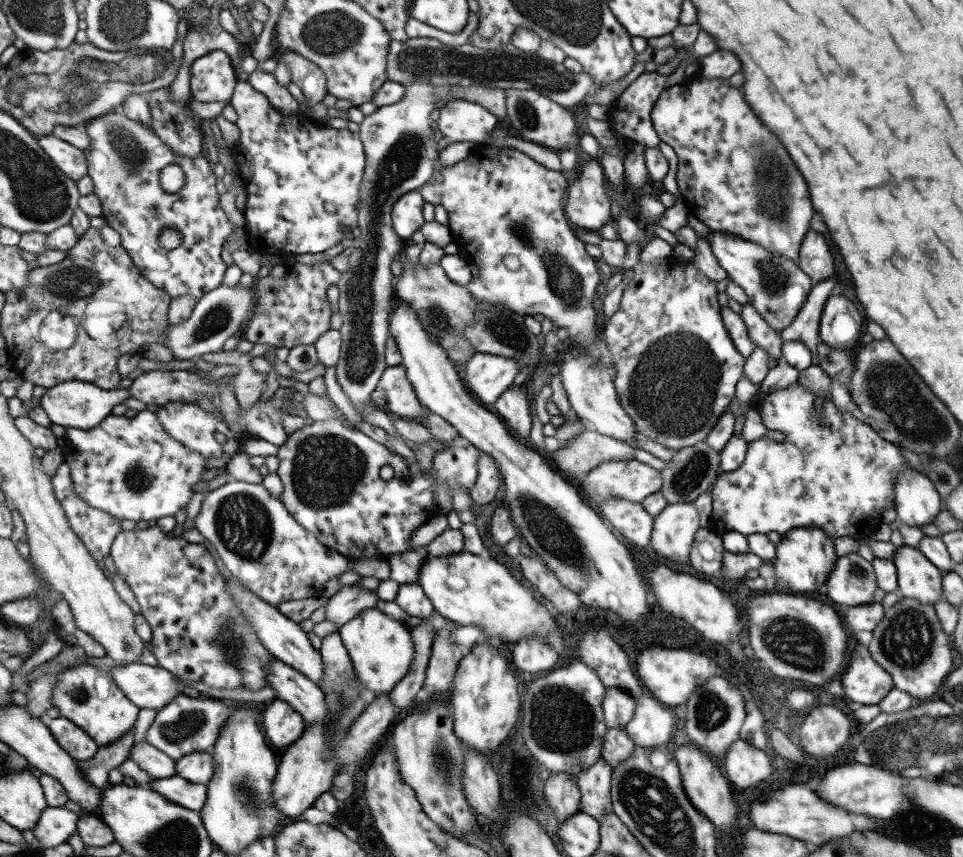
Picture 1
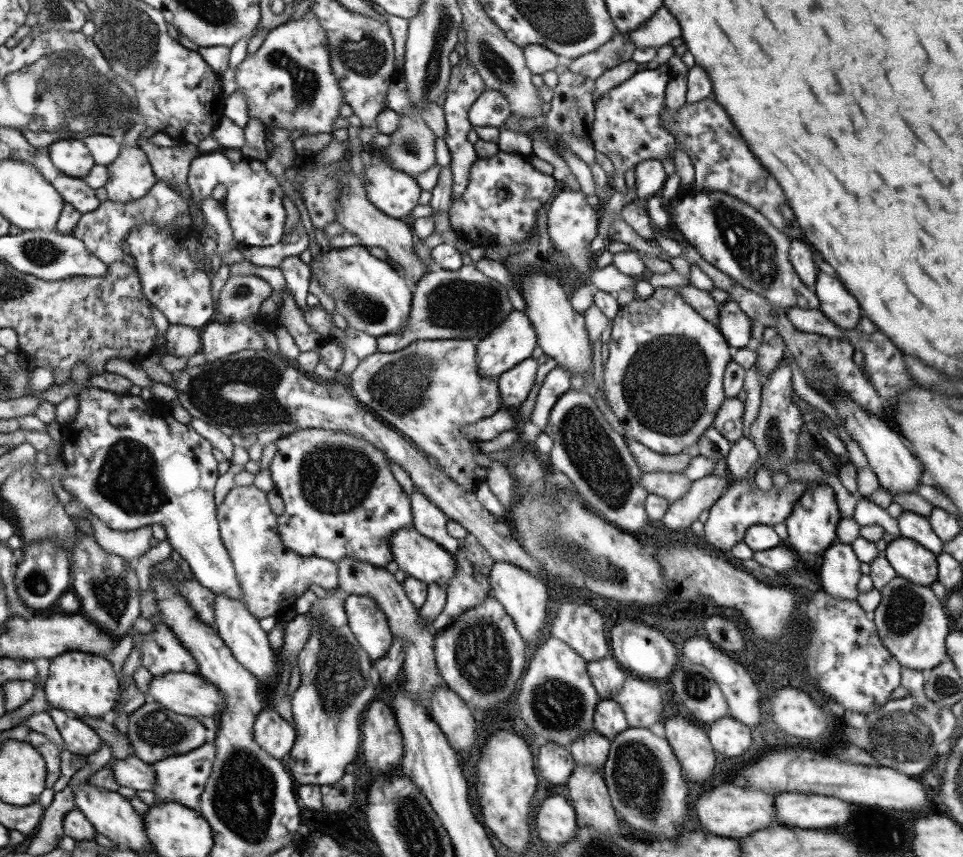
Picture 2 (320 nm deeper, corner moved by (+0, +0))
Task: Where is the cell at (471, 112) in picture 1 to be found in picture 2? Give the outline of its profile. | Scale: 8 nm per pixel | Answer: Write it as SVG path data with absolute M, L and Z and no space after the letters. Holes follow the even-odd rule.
M487 88L479 93L467 111L471 126L498 127L507 117L511 117L511 112L505 95Z

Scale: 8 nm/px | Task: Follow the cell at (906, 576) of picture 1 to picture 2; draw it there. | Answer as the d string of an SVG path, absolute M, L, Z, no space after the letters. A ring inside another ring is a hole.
M905 537L890 540L883 556L897 576L909 582L929 586L936 580L936 555Z

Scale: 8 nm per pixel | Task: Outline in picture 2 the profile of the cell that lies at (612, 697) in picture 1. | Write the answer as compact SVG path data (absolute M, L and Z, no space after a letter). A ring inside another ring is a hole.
M607 657L586 661L586 671L599 700L615 700L625 678L617 662Z

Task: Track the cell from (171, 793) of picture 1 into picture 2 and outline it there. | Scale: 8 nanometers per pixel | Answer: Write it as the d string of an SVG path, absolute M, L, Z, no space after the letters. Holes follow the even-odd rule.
M135 756L114 760L109 763L113 778L119 786L127 786L133 790L149 790L155 786L155 773L151 764L145 763Z

